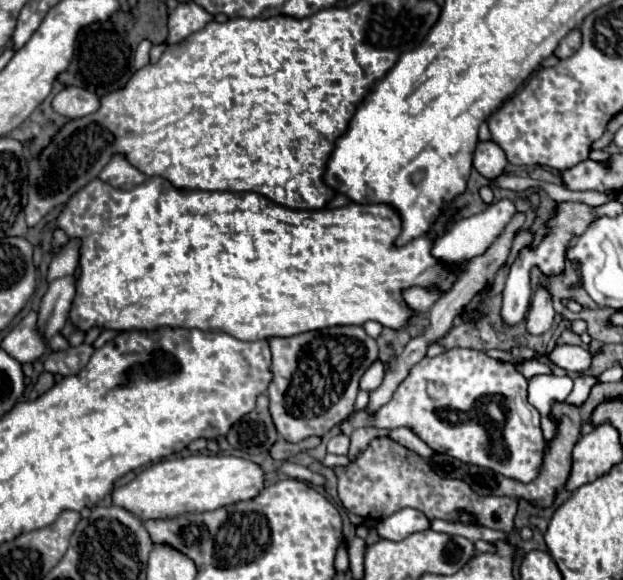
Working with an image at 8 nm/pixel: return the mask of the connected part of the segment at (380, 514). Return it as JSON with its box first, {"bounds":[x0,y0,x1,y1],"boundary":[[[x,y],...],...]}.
{"bounds":[333,436,517,534],"boundary":[[[387,436],[373,438],[369,448],[359,458],[347,466],[335,466],[333,472],[339,480],[339,498],[343,506],[349,512],[369,520],[381,520],[395,514],[397,510],[415,508],[421,510],[427,518],[441,518],[447,522],[459,522],[459,514],[467,512],[475,518],[477,526],[501,530],[505,534],[511,534],[515,528],[517,498],[479,496],[463,480],[441,478],[429,468],[425,460],[421,460],[419,454],[407,450]]]}

